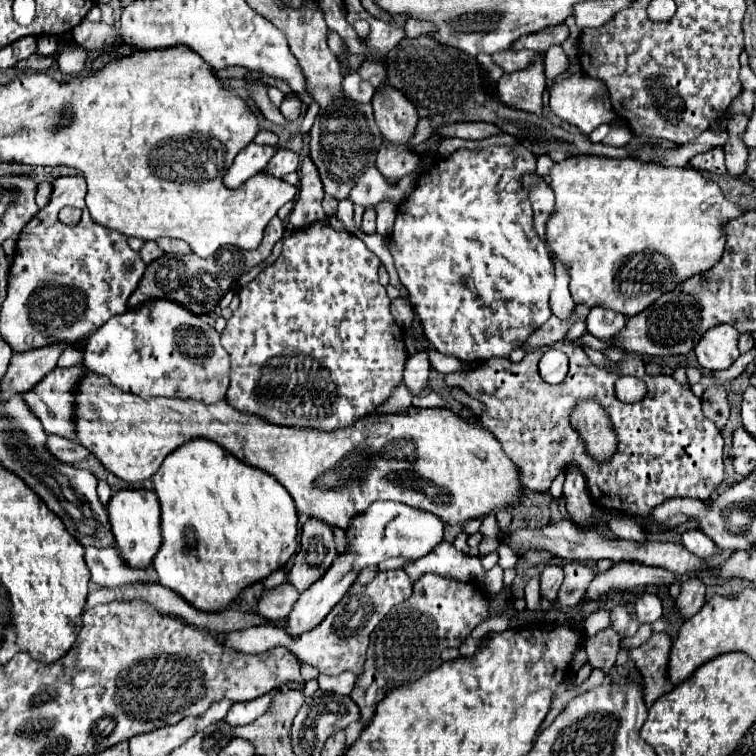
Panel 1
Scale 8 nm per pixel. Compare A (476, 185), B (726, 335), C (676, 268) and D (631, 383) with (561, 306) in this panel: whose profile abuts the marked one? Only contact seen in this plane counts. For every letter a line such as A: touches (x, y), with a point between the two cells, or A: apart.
A: touches (553, 285)
B: apart
C: touches (569, 278)
D: apart

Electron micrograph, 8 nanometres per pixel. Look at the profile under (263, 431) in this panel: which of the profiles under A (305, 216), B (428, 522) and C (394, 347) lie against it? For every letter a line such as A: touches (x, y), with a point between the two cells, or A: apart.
A: apart
B: touches (399, 502)
C: touches (290, 426)

